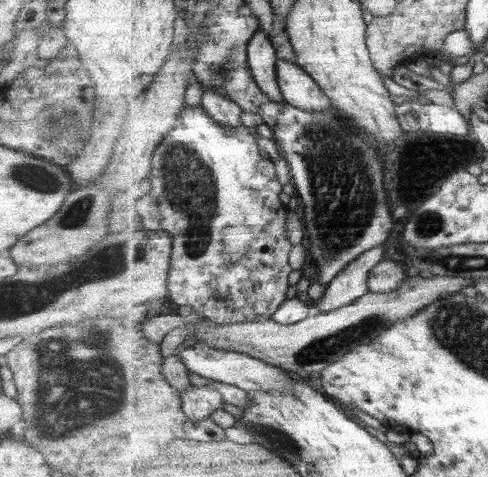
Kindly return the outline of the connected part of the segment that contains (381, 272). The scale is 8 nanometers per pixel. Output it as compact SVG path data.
M393 260L379 262L371 271L368 280L370 292L395 292L399 286L403 286L403 281L409 272L404 265Z

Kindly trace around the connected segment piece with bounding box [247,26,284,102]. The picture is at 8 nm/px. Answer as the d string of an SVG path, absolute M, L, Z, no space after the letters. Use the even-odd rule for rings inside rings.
M259 26L257 35L248 45L248 64L259 89L273 102L283 102L284 96L277 82L277 54L271 44L271 35L265 34Z

